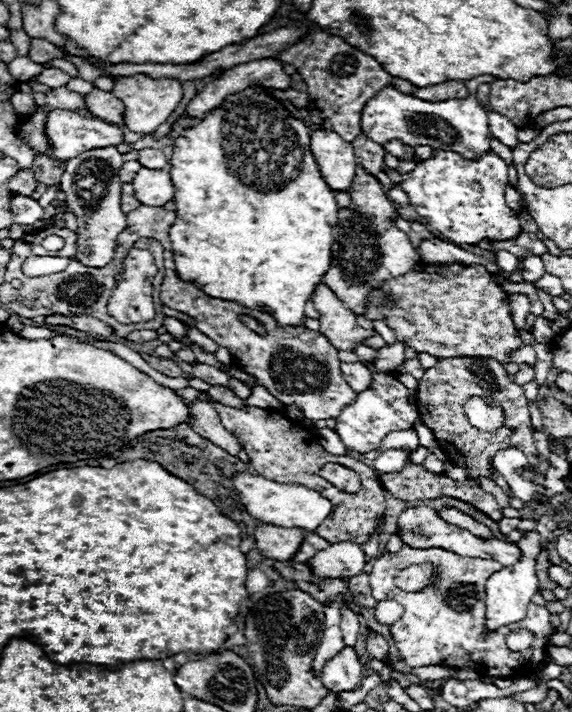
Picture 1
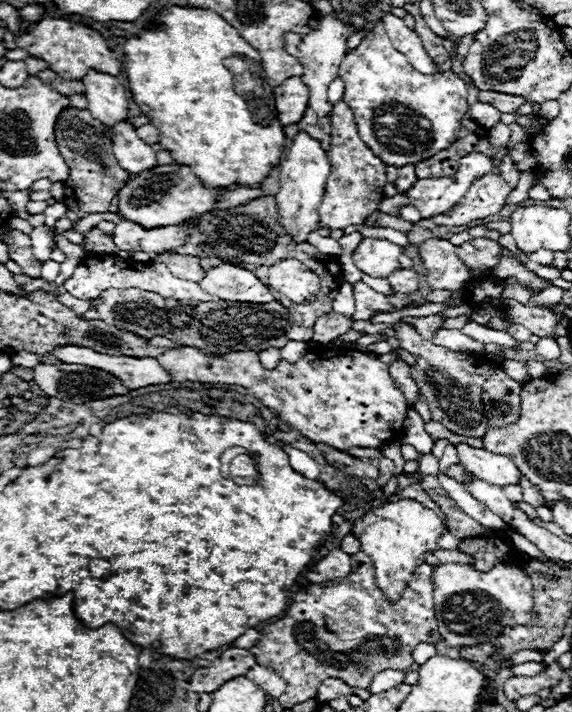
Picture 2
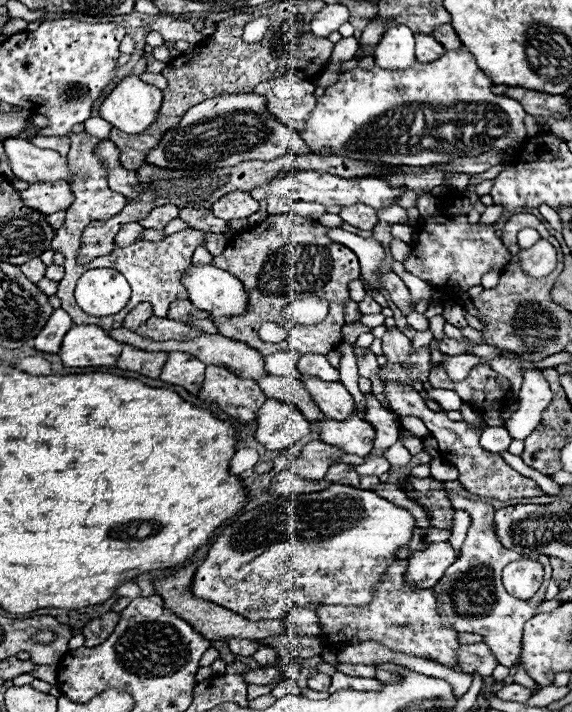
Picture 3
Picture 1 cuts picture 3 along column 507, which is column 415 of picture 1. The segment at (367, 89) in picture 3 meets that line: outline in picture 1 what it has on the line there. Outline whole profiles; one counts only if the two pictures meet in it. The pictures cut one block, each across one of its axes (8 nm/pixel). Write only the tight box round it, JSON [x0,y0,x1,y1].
[362,75,495,158]

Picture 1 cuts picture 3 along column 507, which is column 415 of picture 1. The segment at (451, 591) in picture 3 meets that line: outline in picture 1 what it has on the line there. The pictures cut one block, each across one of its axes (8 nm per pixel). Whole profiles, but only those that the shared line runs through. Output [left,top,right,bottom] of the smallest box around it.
[370,544,554,678]

